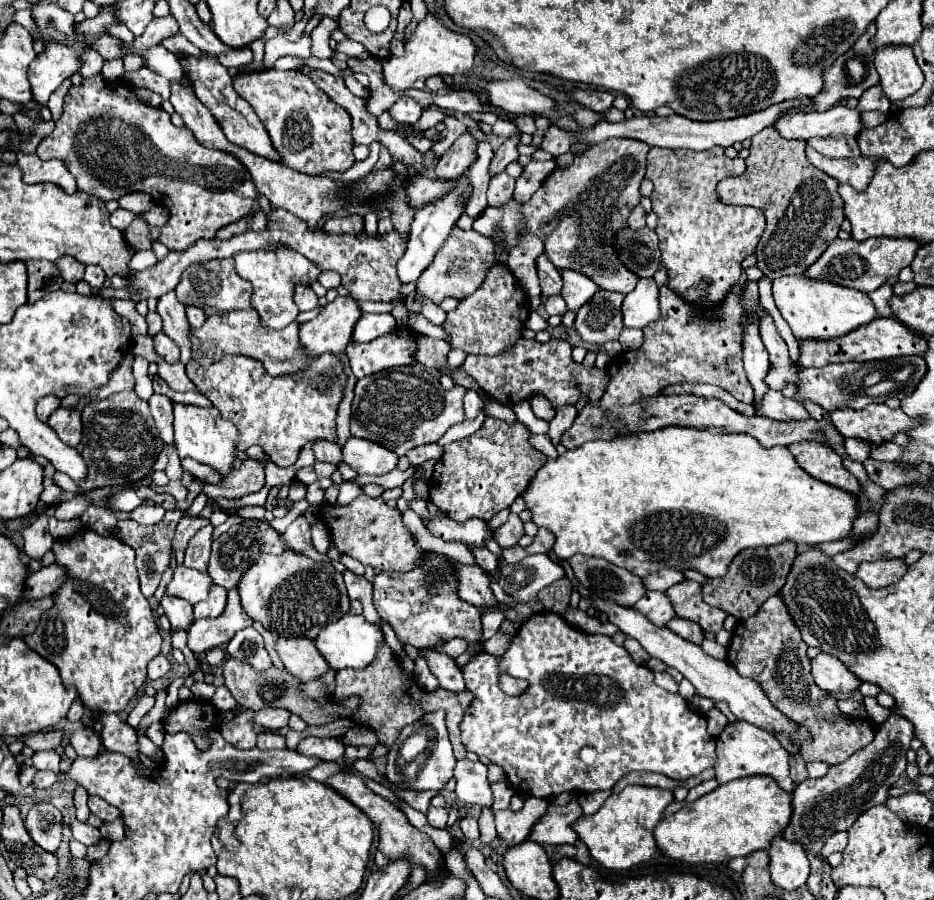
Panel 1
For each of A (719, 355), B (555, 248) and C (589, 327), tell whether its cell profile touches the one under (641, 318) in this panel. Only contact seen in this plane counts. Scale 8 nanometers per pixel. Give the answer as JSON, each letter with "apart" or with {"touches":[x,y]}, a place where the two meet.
{"A":{"touches":[659,310]},"B":{"touches":[633,288]},"C":{"touches":[621,311]}}

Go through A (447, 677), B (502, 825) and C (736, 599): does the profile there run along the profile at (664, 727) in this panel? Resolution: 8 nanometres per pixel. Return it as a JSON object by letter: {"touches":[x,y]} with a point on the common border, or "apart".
{"A":{"touches":[464,679]},"B":{"touches":[537,797]},"C":"apart"}

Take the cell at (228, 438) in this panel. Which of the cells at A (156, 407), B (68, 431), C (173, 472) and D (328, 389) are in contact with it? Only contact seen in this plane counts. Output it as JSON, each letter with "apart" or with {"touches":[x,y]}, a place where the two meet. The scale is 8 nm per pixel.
{"A":{"touches":[172,424]},"B":"apart","C":{"touches":[177,452]},"D":{"touches":[231,423]}}

